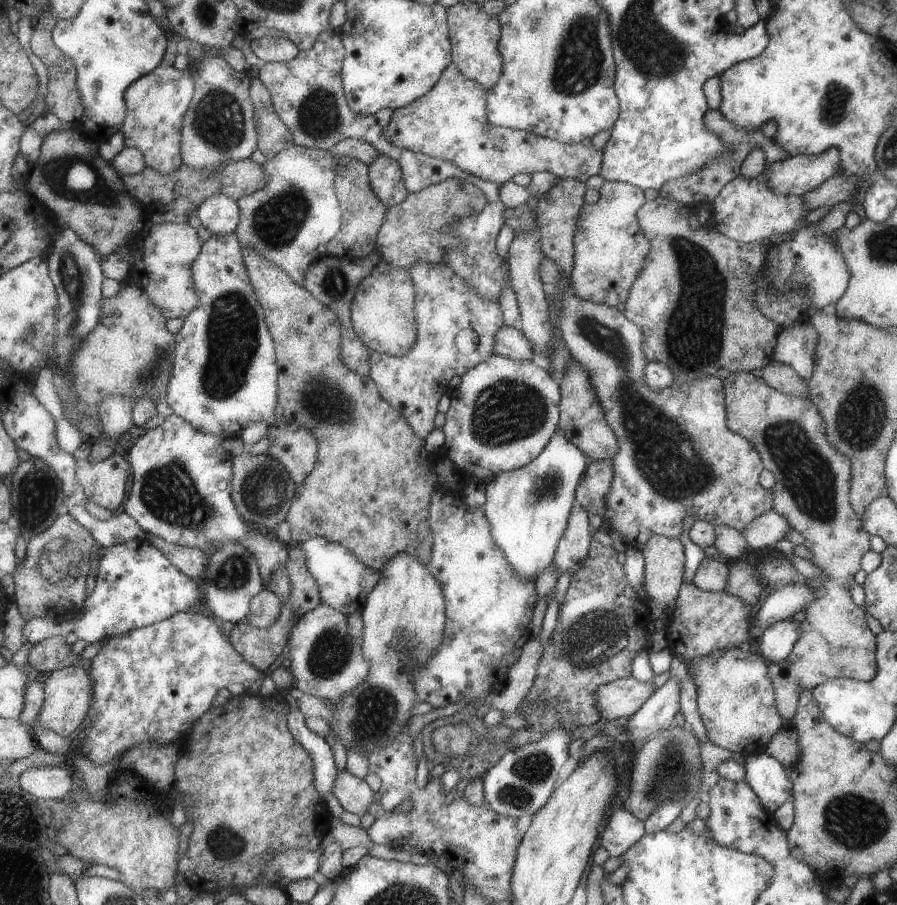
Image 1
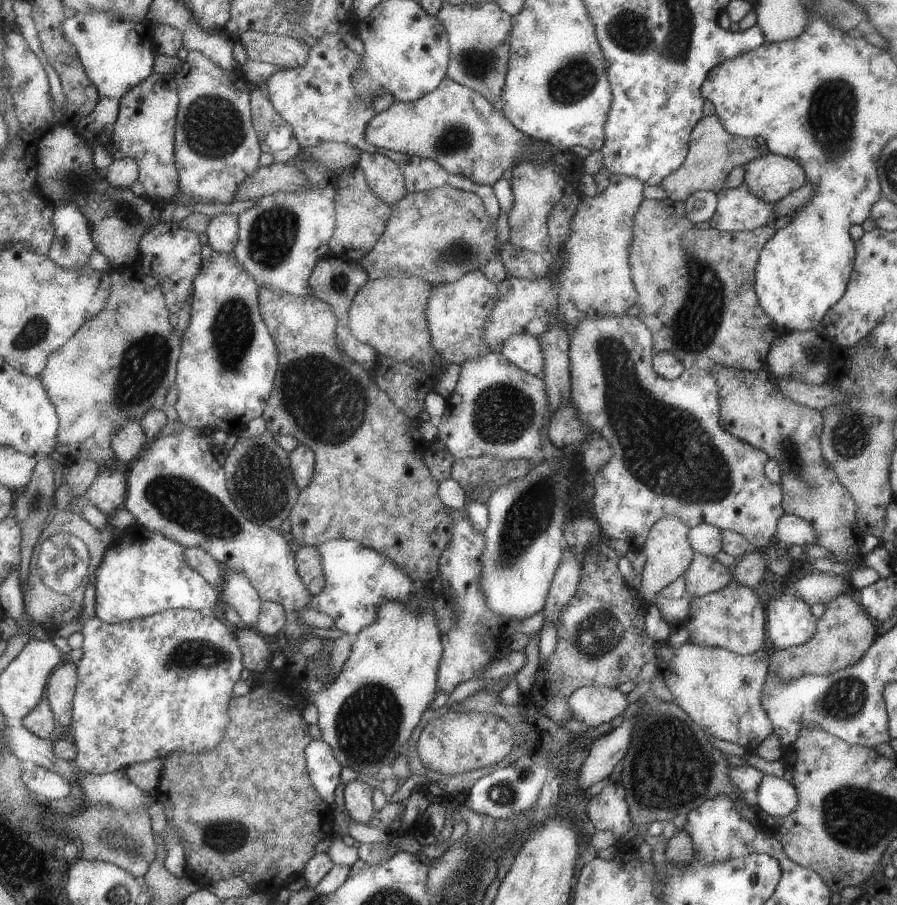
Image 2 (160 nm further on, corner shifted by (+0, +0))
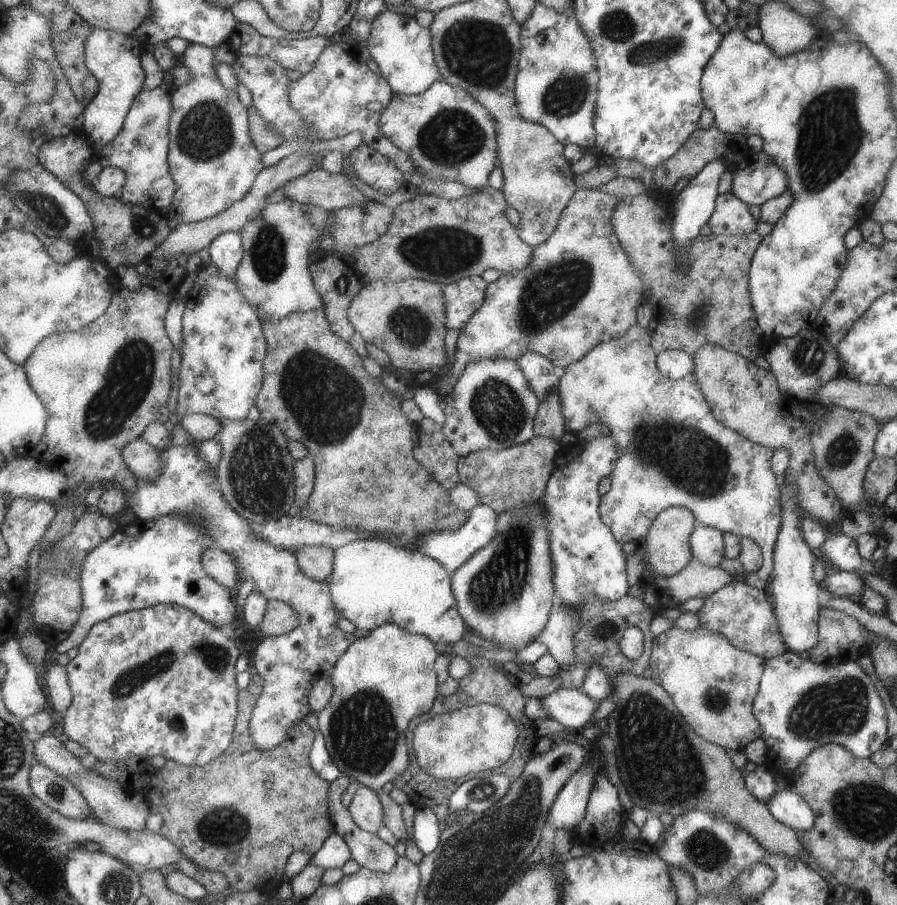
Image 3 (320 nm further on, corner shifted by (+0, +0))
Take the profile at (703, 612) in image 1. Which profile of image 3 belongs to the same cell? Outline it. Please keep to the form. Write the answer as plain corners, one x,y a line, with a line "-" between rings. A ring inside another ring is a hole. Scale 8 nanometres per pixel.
733,577
729,584
710,594
704,600
703,606
696,611
696,615
698,616
699,627
722,634
739,650
763,657
765,660
781,655
787,650
782,633
778,632
778,621
774,613
773,600
768,599
763,590
752,588
751,585
743,582
741,577

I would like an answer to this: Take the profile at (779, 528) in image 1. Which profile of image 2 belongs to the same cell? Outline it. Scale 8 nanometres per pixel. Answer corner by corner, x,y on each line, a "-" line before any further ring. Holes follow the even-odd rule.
784,513
778,520
773,539
785,547
796,544
804,549
815,543
816,536
817,533
806,520
791,513

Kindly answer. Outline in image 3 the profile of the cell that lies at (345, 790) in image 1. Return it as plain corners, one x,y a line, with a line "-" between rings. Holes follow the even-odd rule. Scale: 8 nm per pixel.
359,785
346,808
353,822
361,829
370,833
376,833
383,826
382,806
365,785

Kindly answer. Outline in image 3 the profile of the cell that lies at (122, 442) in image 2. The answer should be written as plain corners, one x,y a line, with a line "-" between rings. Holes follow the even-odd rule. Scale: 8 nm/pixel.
141,437
124,448
124,459
139,479
155,481
162,472
161,452

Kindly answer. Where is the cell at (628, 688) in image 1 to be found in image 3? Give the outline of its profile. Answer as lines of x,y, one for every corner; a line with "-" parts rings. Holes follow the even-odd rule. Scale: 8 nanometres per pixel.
556,689
541,697
539,706
566,730
579,733
590,725
590,717
599,700
588,698
580,689

